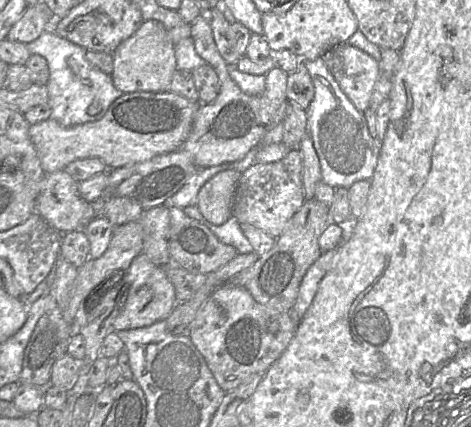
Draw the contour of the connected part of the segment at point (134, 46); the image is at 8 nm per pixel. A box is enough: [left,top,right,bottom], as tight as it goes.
[111,20,177,92]

